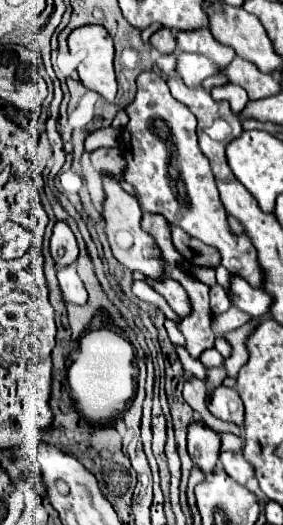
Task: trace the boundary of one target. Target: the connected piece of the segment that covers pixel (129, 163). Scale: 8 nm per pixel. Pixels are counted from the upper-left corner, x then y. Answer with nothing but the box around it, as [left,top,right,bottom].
[120,71,262,287]

